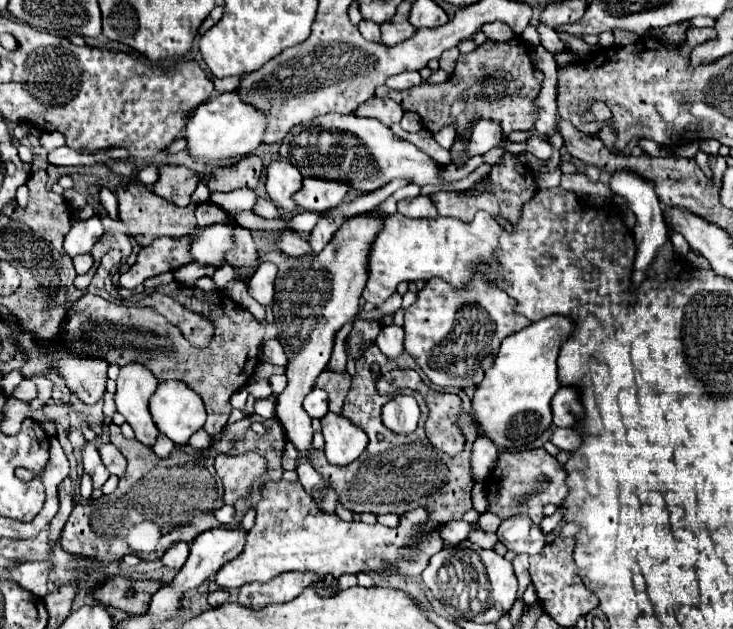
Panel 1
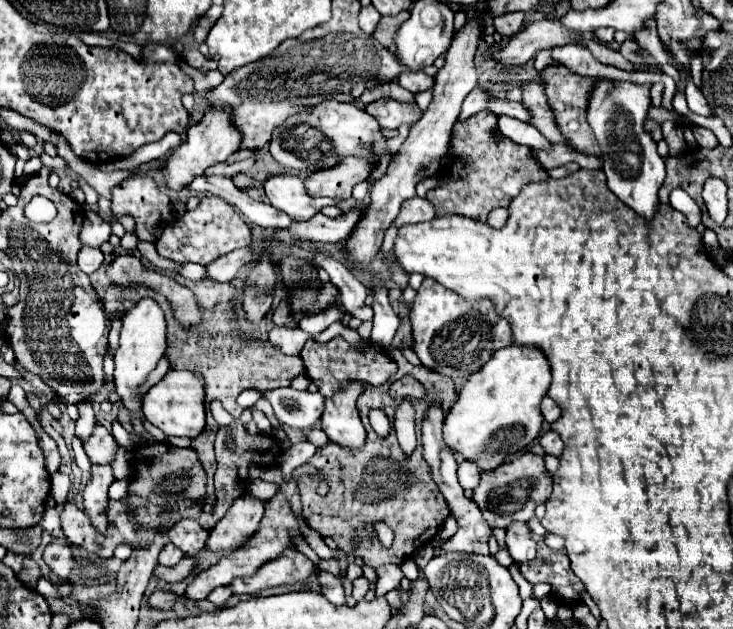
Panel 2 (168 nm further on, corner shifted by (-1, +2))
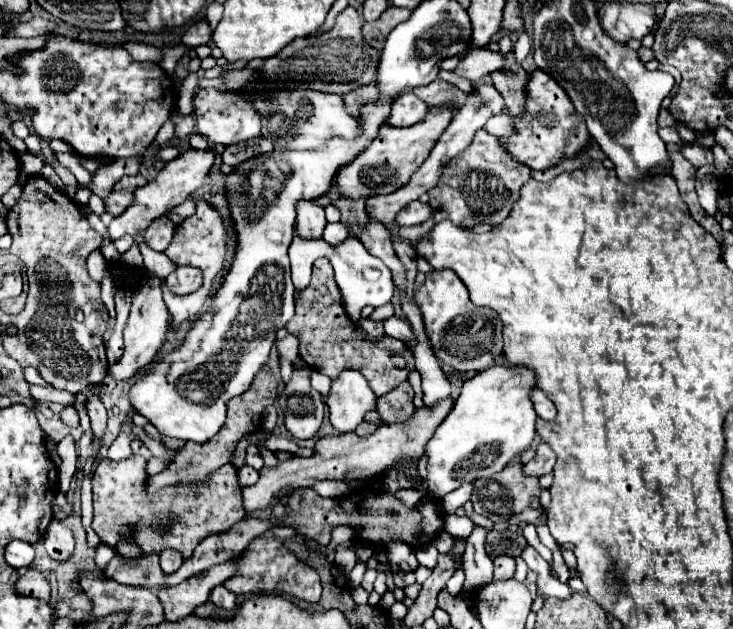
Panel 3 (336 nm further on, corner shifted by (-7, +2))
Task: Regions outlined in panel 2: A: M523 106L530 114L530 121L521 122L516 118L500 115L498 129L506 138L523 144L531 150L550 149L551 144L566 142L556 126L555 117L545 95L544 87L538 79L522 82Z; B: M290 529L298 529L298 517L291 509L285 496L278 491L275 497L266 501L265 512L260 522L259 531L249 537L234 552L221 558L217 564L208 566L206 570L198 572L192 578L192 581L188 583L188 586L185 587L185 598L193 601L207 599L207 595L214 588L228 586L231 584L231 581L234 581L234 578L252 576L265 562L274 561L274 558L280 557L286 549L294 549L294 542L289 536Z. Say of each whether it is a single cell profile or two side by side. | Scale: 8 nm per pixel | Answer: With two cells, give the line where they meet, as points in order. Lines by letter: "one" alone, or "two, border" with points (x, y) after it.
A: two, border (527, 123), (530, 123), (551, 143)
B: one

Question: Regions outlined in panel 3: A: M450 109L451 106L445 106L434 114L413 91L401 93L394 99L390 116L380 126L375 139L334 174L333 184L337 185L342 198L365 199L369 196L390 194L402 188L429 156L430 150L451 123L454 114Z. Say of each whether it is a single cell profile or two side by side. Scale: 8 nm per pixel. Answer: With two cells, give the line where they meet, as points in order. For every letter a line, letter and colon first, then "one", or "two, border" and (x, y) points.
A: two, border (429, 110), (422, 120), (412, 125), (396, 126), (385, 123)

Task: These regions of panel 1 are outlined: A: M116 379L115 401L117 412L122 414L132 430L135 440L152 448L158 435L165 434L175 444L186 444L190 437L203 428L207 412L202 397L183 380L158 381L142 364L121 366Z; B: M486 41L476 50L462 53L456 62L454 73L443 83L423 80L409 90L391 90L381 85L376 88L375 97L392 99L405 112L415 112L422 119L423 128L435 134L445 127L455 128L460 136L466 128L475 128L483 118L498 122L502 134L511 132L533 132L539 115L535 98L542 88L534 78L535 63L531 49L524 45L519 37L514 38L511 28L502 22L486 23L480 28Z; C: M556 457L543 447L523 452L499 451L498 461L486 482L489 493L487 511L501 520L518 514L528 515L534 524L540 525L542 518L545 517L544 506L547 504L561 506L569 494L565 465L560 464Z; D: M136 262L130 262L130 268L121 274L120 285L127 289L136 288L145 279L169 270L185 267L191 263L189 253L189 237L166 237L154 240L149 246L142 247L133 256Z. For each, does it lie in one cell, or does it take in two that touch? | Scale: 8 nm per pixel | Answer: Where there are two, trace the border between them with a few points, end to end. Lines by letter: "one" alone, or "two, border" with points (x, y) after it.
A: two, border (159, 381), (149, 398), (148, 409), (153, 423), (161, 432)
B: two, border (513, 38), (511, 37), (505, 41), (486, 39)
C: one
D: one

